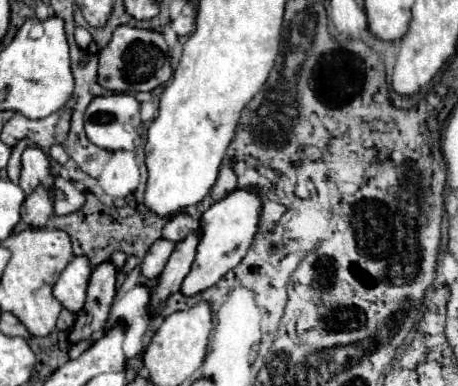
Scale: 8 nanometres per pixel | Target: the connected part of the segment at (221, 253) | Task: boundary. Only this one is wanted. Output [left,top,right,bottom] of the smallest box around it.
[182,187,262,295]

